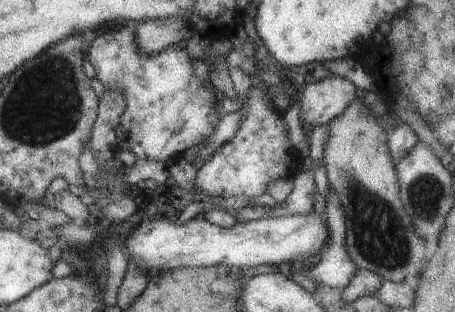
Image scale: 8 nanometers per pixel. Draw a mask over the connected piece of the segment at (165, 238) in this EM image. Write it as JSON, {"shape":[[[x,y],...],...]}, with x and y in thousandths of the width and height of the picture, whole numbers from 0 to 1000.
{"shape":[[[690,676],[673,689],[640,689],[629,696],[589,696],[563,708],[525,712],[508,731],[490,731],[459,712],[451,692],[433,692],[393,718],[367,696],[338,696],[336,705],[314,705],[305,724],[288,737],[277,766],[281,840],[292,843],[316,881],[332,891],[365,865],[385,865],[402,853],[521,853],[532,869],[569,853],[569,846],[602,846],[642,840],[657,853],[651,827],[668,824],[673,846],[701,824],[703,801],[721,766],[719,715],[710,718],[701,689]]]}

